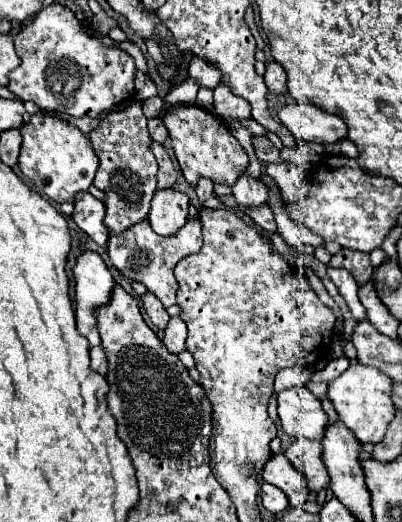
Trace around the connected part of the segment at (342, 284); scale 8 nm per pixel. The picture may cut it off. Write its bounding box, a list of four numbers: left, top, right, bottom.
[327,266,367,320]

